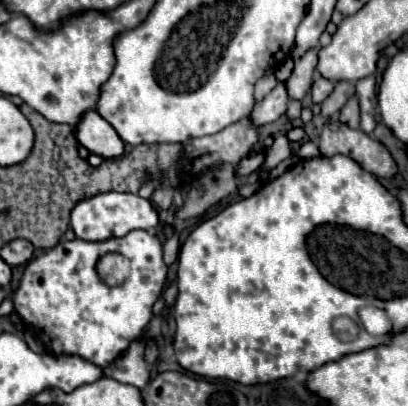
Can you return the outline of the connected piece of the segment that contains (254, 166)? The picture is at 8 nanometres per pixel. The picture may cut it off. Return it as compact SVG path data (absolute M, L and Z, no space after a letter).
M251 153L249 157L245 157L237 167L235 167L235 175L237 177L245 177L245 175L251 175L253 171L257 171L265 161L265 155L263 153Z

